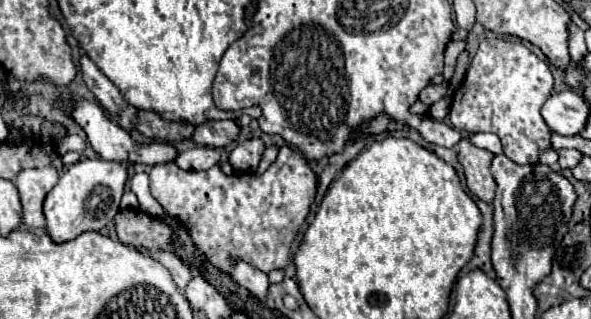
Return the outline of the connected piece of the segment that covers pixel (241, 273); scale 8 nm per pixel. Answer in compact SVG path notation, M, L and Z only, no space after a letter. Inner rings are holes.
M236 262L234 266L234 272L232 272L232 280L238 282L242 288L246 288L252 296L264 300L268 296L268 274L264 274L262 270L258 268L252 268L250 264L246 262Z

